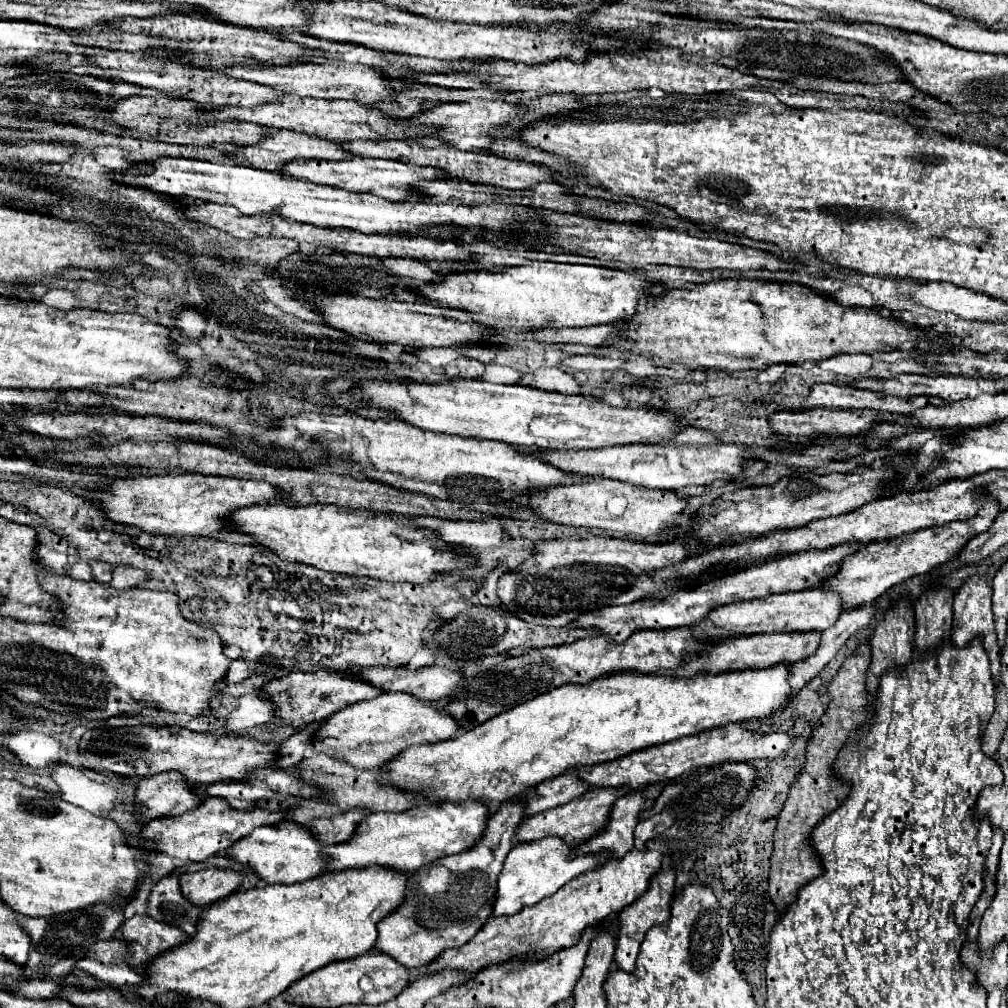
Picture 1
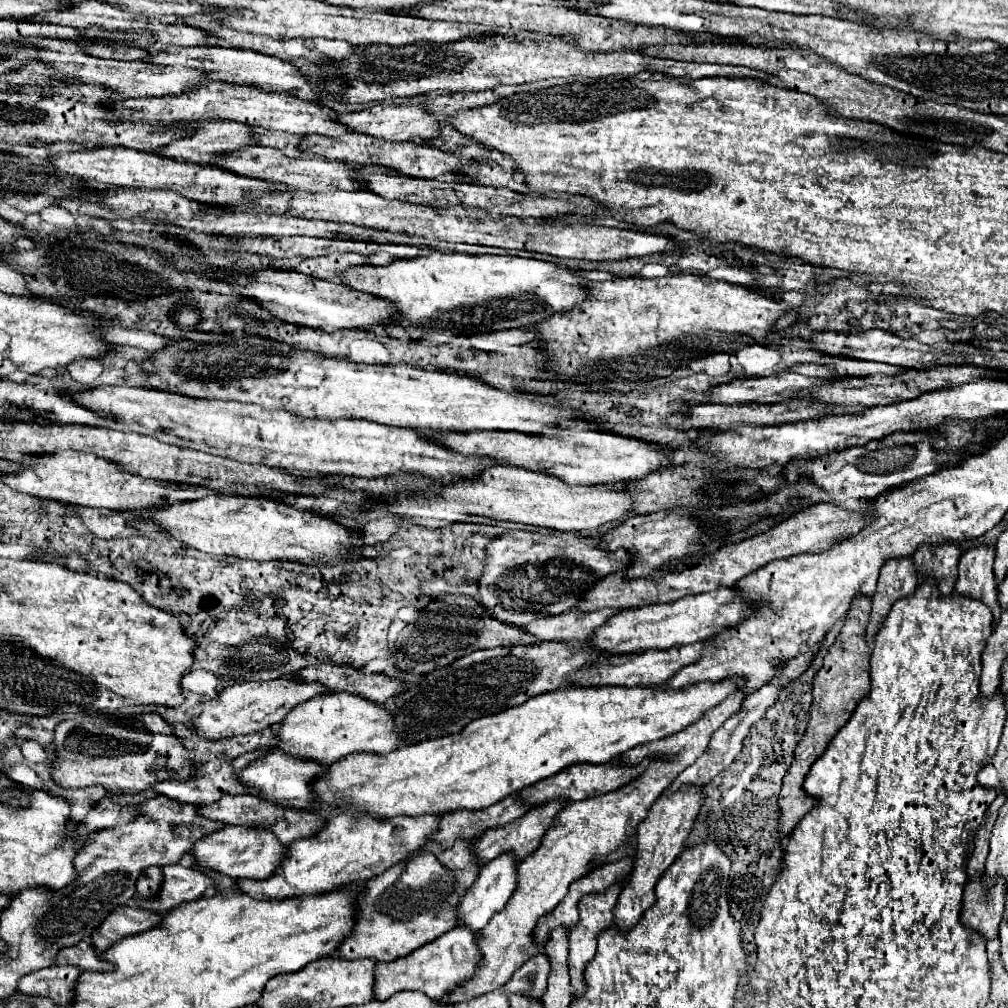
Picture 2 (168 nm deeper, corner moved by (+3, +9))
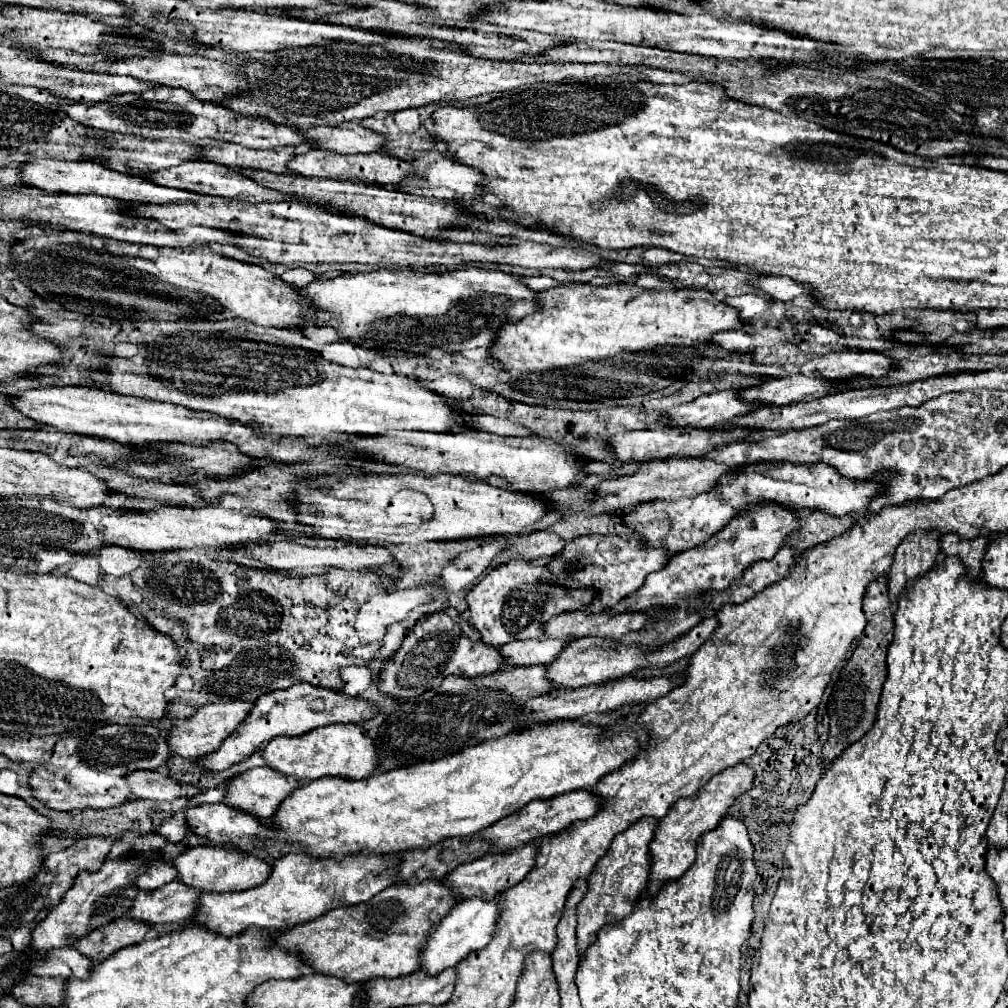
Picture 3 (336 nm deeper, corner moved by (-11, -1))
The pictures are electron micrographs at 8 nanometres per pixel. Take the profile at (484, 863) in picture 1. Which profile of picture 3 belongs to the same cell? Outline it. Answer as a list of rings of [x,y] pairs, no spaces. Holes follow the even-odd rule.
[[[441,878],[427,880],[427,884],[393,884],[363,904],[335,908],[335,912],[327,912],[317,920],[297,924],[283,932],[277,942],[287,950],[303,954],[317,972],[343,978],[345,982],[367,982],[377,976],[397,978],[419,968],[419,956],[431,928],[455,904],[457,896]]]

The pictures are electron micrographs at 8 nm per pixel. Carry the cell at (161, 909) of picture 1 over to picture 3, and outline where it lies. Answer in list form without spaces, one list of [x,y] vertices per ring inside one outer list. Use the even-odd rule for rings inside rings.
[[[155,860],[149,866],[149,870],[143,876],[139,876],[137,886],[141,890],[155,890],[155,888],[159,888],[159,886],[163,886],[163,884],[175,880],[175,878],[177,878],[177,872],[175,872],[173,866],[165,864],[163,860]]]

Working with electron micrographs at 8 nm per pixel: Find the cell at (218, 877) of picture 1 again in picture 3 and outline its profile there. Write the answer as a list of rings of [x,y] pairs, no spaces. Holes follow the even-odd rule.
[[[179,880],[155,892],[141,890],[131,906],[131,916],[153,926],[181,926],[195,916],[195,900],[199,900],[199,894],[199,888],[187,888]]]

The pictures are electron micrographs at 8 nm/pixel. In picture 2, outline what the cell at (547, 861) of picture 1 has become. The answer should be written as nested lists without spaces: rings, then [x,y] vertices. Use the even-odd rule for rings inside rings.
[[[505,852],[499,858],[495,858],[495,860],[491,860],[489,864],[483,866],[483,870],[479,872],[473,886],[461,896],[461,900],[457,904],[459,926],[465,926],[473,932],[481,930],[497,910],[503,910],[505,902],[509,900],[509,896],[513,894],[515,884],[517,884],[517,864],[519,862],[513,858],[513,854]]]

